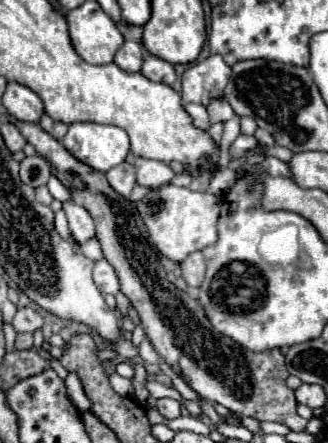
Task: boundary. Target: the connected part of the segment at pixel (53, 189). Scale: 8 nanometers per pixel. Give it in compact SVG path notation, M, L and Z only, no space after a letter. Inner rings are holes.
M54 175L50 177L50 181L48 181L48 189L50 189L50 195L54 197L54 199L58 199L58 201L62 201L62 203L66 203L66 201L70 201L72 197L70 197L70 191L60 183L60 179L56 179Z

